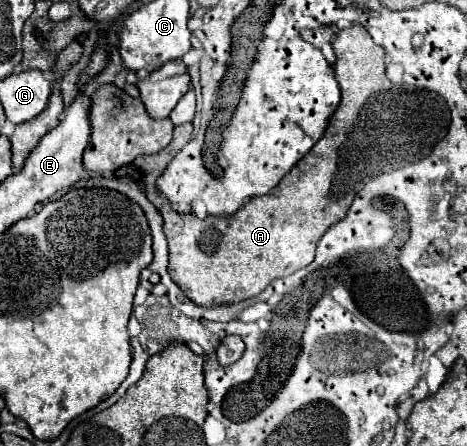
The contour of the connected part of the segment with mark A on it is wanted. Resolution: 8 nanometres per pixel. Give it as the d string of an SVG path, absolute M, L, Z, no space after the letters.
M353 23L349 29L341 29L333 39L335 51L335 79L341 90L341 103L329 119L325 135L309 149L309 153L289 171L277 187L273 187L263 197L253 197L237 213L227 217L205 217L199 219L193 213L179 213L173 209L169 199L157 189L157 179L165 171L173 155L191 141L191 123L177 125L171 143L155 153L141 155L133 161L137 169L145 173L145 191L151 203L161 211L165 219L165 237L169 241L169 275L185 291L185 295L203 307L213 307L219 303L229 303L229 289L265 289L273 281L273 259L289 259L289 253L315 253L317 241L323 233L335 225L351 207L353 197L365 185L365 181L387 169L395 151L401 147L401 139L407 135L411 139L431 141L437 129L433 125L431 113L427 111L427 95L409 93L403 85L395 85L385 75L385 49L373 43L371 35L361 23Z

